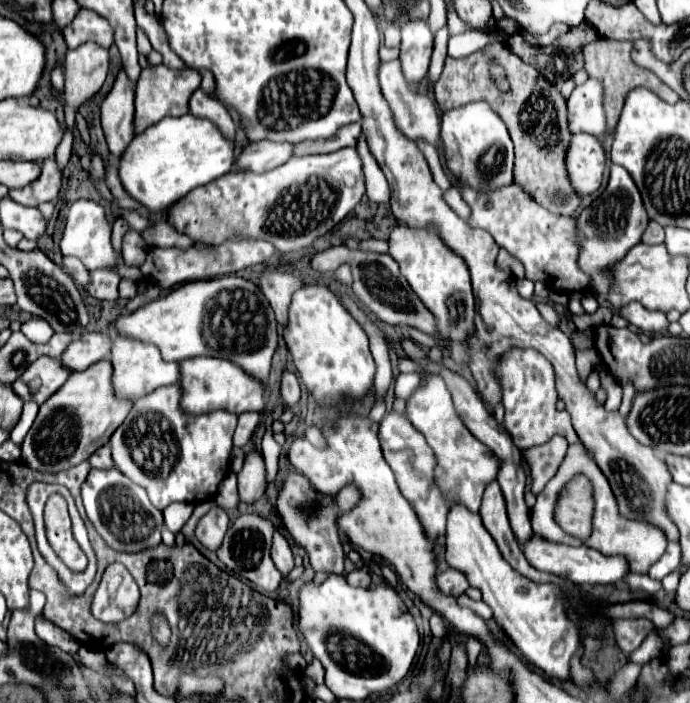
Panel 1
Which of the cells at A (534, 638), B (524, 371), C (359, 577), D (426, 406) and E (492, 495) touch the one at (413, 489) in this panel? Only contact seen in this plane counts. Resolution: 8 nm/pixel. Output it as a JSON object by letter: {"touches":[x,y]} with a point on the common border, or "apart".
{"A":{"touches":[446,521]},"B":"apart","C":"apart","D":{"touches":[435,458]},"E":"apart"}

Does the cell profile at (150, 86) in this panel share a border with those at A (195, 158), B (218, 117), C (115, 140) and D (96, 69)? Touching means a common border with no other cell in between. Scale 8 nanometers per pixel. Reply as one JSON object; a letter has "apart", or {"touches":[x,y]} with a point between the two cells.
{"A":{"touches":[160,120]},"B":{"touches":[190,98]},"C":{"touches":[134,108]},"D":"apart"}

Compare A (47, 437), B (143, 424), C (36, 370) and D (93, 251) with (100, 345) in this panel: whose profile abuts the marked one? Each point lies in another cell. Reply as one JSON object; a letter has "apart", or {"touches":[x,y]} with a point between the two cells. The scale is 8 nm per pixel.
{"A":{"touches":[89,365]},"B":"apart","C":{"touches":[63,365]},"D":"apart"}

